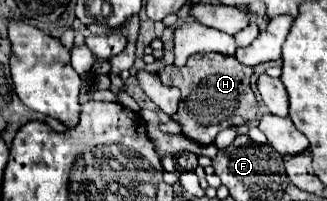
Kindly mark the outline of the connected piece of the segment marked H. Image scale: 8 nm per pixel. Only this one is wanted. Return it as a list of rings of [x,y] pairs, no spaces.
[[[196,53],[190,55],[188,63],[182,69],[166,65],[158,73],[162,85],[172,85],[182,91],[178,113],[172,119],[182,125],[188,139],[200,145],[210,145],[224,127],[240,127],[256,119],[258,103],[250,89],[250,75],[252,67],[244,67],[236,61],[236,57],[228,57],[222,53]]]

